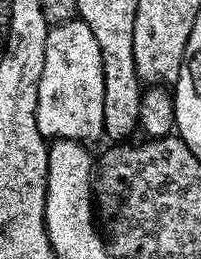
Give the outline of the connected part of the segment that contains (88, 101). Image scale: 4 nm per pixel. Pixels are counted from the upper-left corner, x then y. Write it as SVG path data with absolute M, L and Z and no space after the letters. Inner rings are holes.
M80 17L45 31L43 72L39 76L37 127L46 140L66 138L86 144L104 135L103 56L95 32Z

